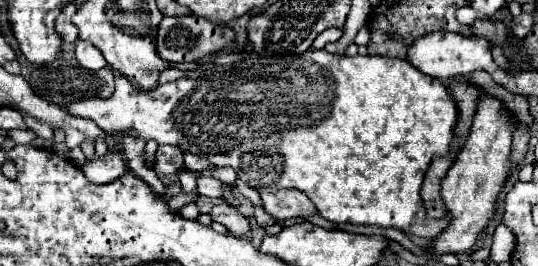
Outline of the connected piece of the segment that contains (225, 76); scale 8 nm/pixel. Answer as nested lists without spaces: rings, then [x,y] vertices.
[[[307,49],[301,55],[277,55],[277,57],[261,57],[261,55],[251,53],[247,59],[237,61],[233,65],[213,67],[213,73],[203,73],[199,75],[199,79],[177,79],[149,93],[135,91],[129,79],[119,75],[119,79],[115,79],[115,93],[111,95],[111,99],[81,99],[81,101],[69,103],[67,109],[75,117],[93,119],[105,133],[129,133],[145,141],[155,139],[159,145],[165,145],[165,143],[177,145],[183,153],[195,153],[203,159],[209,159],[209,163],[215,167],[229,165],[235,169],[237,177],[241,177],[249,187],[257,191],[275,191],[281,187],[299,189],[311,199],[319,215],[331,223],[397,227],[407,235],[417,235],[425,239],[435,239],[435,235],[439,235],[439,231],[447,227],[447,221],[427,217],[423,199],[421,199],[421,181],[423,181],[425,171],[431,165],[433,155],[447,155],[449,151],[453,127],[457,123],[457,107],[447,87],[439,79],[431,79],[429,75],[415,71],[415,67],[411,67],[411,63],[407,63],[405,59],[387,59],[387,57],[375,57],[375,55],[349,57],[349,55],[333,55],[333,53],[327,53],[325,49]]]

